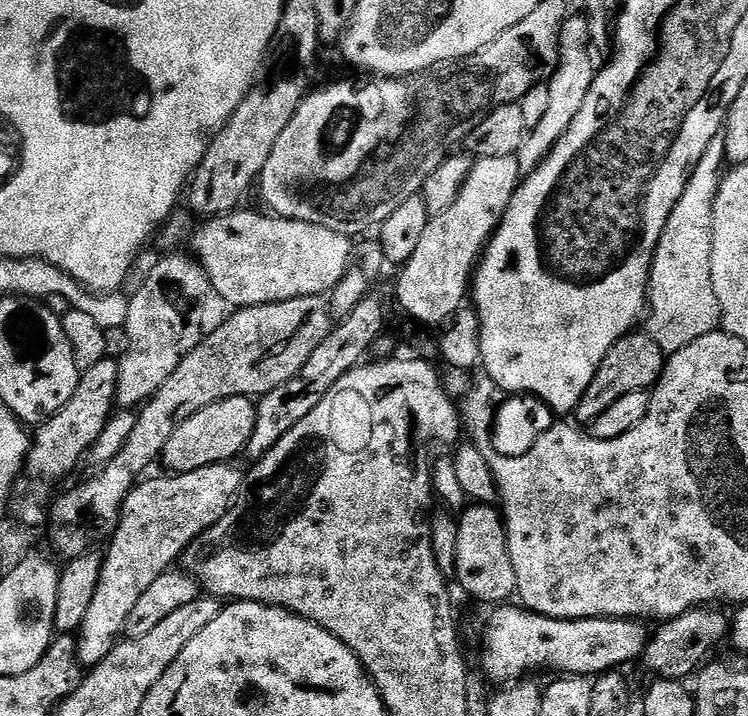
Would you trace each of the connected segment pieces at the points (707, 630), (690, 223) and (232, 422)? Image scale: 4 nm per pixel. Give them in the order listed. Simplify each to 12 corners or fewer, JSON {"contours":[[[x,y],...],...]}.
{"contours":[[[716,606],[663,621],[642,663],[662,680],[683,681],[727,637]],[[715,136],[652,253],[646,332],[666,354],[717,331]],[[231,396],[170,434],[169,473],[235,461],[256,425],[256,404]]]}

